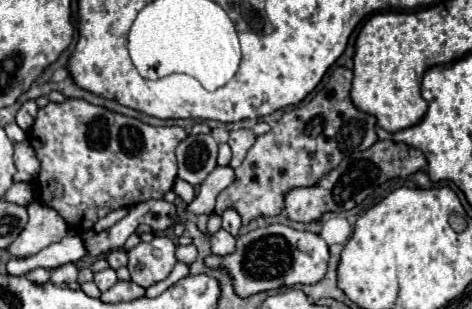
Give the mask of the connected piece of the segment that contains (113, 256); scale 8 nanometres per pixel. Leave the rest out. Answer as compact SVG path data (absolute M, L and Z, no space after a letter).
M112 250L106 254L106 260L110 262L110 268L118 270L120 266L128 264L128 252L126 250Z

